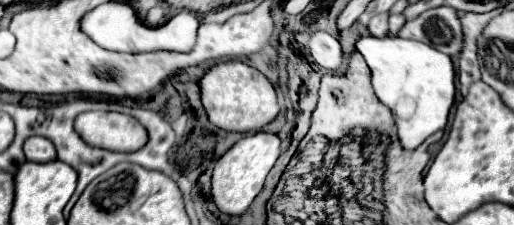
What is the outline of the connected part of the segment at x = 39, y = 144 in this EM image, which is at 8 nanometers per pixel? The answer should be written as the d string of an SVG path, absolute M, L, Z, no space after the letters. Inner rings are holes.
M42 136L28 138L24 142L22 150L26 154L26 160L32 160L32 162L50 162L50 160L56 160L54 144L48 138L42 138Z

